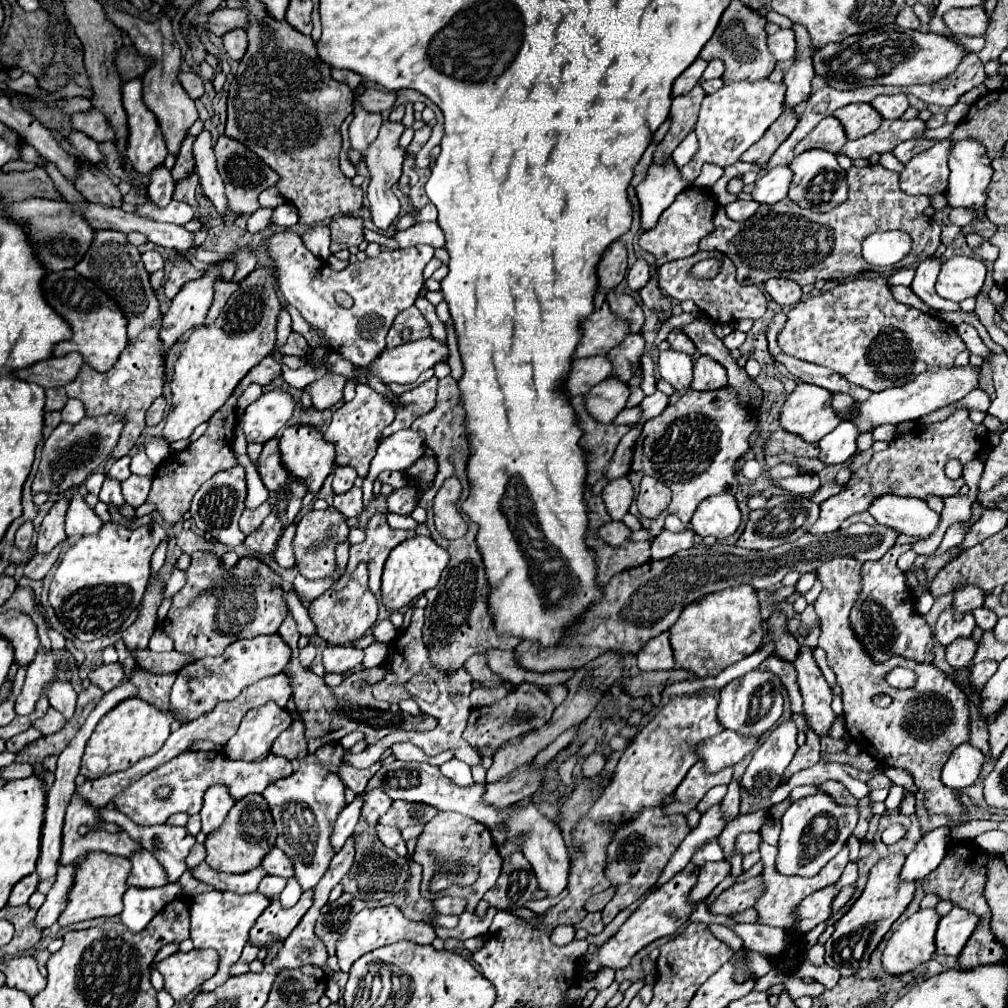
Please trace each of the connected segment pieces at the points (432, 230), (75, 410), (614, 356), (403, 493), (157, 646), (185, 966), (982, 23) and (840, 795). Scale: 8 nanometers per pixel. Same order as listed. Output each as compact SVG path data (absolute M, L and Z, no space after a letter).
M417 223L405 231L395 233L395 241L399 243L399 247L411 247L411 245L419 245L419 243L427 243L431 247L445 245L443 231L439 229L437 223Z
M69 399L65 403L65 407L61 409L61 417L65 423L79 423L85 415L85 409L83 409L83 403L77 401L77 399Z
M643 333L627 335L623 343L619 343L617 347L613 347L613 351L609 351L609 359L613 361L613 375L629 383L635 369L641 367L643 353L645 353Z
M411 485L395 489L387 497L387 509L393 513L399 513L399 515L411 515L415 505L417 505L417 495L415 495L415 489Z
M155 629L151 641L149 641L149 649L151 651L171 651L173 649L173 641L163 633L163 629Z
M193 949L189 953L173 953L155 967L165 979L165 991L175 999L185 999L191 991L199 989L203 981L215 975L219 965L217 951Z
M969 7L969 9L953 9L943 15L945 25L955 35L969 35L969 37L983 37L987 33L991 17L983 7Z
M825 781L823 785L821 785L821 789L825 791L825 793L829 793L837 803L841 803L841 805L857 805L859 803L859 799L857 797L853 797L849 791L847 791L847 787L843 785L843 783L839 783L839 781Z

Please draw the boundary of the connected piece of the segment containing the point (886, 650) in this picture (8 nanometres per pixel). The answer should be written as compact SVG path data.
M893 545L883 559L863 563L863 587L851 611L851 623L869 655L879 661L885 661L889 655L903 655L919 663L933 661L933 633L927 621L915 613L905 573L897 567L897 557L910 549L907 545Z

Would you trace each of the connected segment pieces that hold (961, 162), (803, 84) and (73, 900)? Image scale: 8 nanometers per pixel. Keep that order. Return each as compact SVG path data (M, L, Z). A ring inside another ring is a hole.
M973 139L969 141L955 141L953 151L949 155L949 187L945 191L947 201L951 207L965 207L975 213L973 221L985 221L987 219L987 187L993 177L991 159L985 153L985 147Z
M793 25L793 31L797 35L797 55L795 65L785 73L785 107L795 107L807 99L811 95L811 79L815 77L815 69L811 65L813 47L809 43L809 35L801 25Z
M91 851L81 863L75 867L75 877L73 885L69 889L67 905L63 913L59 915L59 925L67 927L85 919L95 919L95 917L113 917L123 911L121 897L127 891L127 875L129 875L129 859L111 855L105 851Z

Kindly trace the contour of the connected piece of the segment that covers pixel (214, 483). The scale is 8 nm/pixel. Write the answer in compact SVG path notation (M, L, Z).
M241 465L233 467L233 469L227 469L227 471L221 471L217 475L213 475L209 481L205 481L199 491L195 493L193 497L193 503L191 503L191 519L195 521L195 525L205 531L205 533L211 533L215 539L223 541L223 543L229 543L229 545L239 545L245 541L245 535L239 531L237 527L237 521L245 509L243 501L245 501L245 471Z

